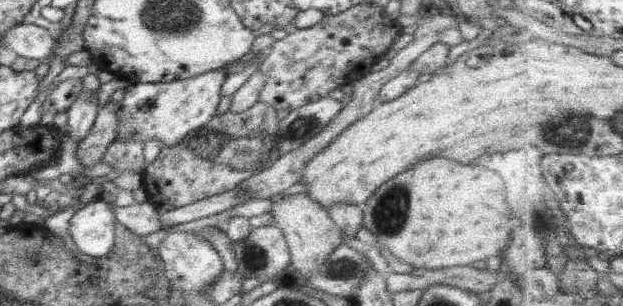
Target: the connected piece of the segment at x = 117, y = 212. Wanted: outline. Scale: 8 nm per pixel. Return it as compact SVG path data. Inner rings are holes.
M110 187L102 188L100 197L104 197L111 205L111 211L113 211L113 217L115 217L117 223L133 230L141 239L145 239L147 235L161 229L159 210L152 201L141 203L135 201L129 206L119 207L111 195Z

